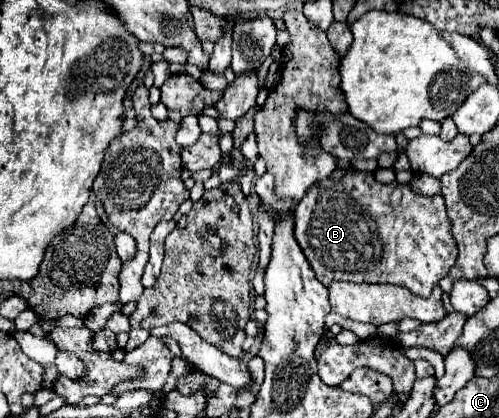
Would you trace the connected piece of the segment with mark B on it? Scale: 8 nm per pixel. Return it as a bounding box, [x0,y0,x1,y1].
[293,171,457,297]

